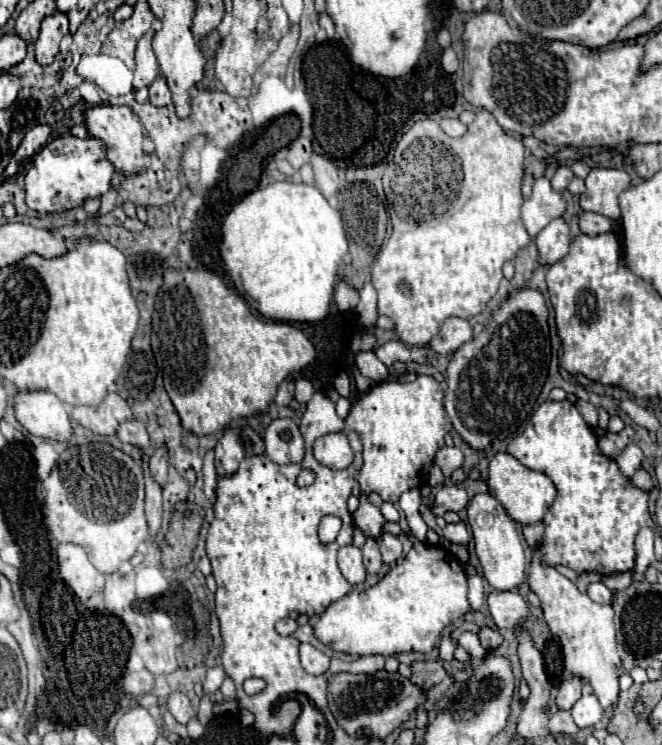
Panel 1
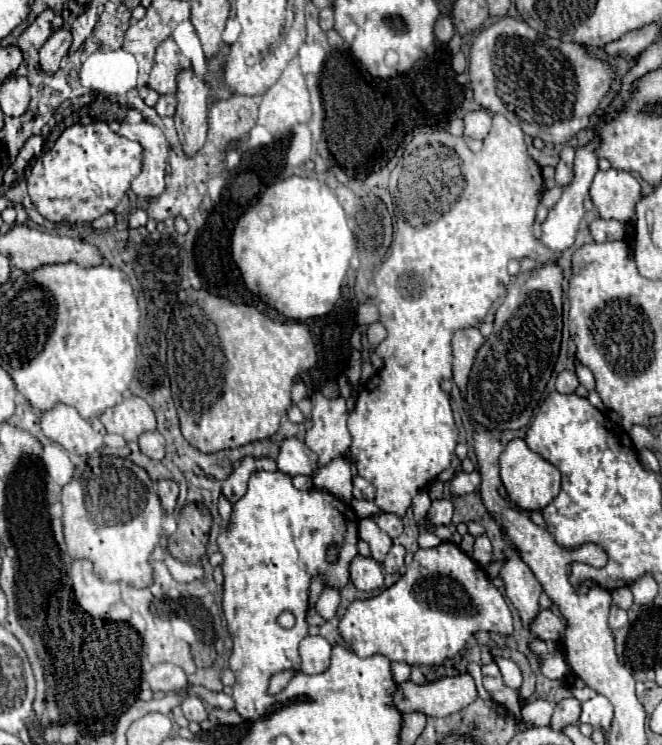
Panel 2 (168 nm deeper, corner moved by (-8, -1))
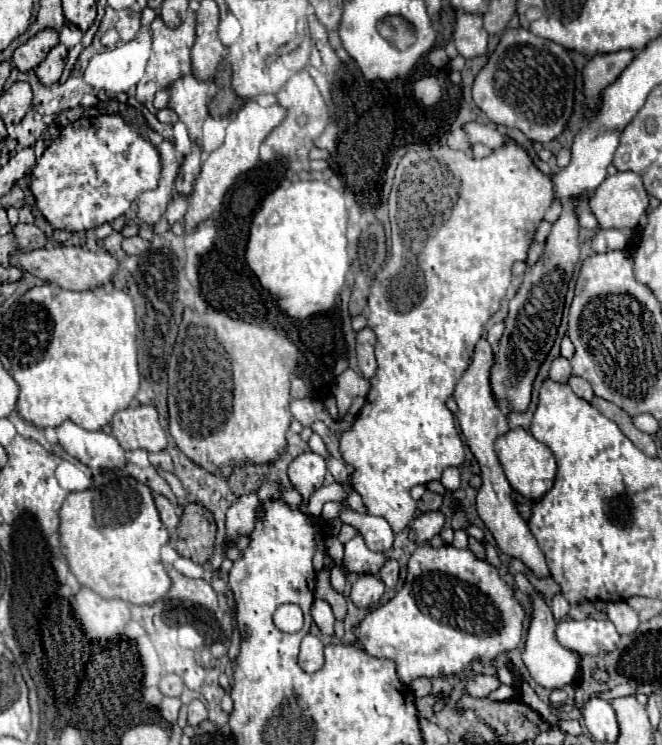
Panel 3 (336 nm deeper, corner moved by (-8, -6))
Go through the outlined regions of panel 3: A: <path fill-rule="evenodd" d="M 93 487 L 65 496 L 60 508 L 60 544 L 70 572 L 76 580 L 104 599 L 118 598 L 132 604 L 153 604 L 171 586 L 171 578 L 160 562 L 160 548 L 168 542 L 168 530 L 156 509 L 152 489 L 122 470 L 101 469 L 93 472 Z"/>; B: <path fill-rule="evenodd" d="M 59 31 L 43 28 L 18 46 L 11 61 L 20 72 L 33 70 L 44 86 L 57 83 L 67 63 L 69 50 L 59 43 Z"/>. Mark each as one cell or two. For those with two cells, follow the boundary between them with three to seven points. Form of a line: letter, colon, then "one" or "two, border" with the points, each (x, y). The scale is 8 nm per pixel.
A: one
B: two, border (58, 42), (45, 56), (34, 70)

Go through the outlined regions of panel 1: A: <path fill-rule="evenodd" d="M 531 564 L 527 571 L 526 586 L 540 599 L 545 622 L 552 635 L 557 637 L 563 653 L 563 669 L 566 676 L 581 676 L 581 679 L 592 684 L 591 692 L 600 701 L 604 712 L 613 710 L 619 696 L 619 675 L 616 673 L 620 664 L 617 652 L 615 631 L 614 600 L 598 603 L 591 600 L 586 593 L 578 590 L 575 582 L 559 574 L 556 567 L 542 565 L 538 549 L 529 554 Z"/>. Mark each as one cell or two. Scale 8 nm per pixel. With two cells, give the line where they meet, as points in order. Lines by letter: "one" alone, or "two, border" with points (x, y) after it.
A: one

